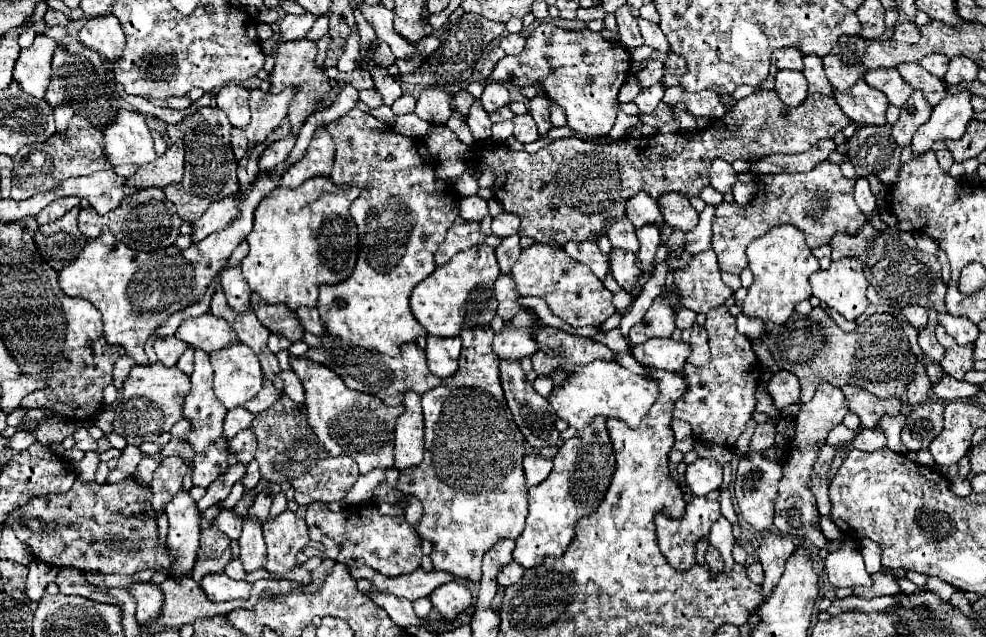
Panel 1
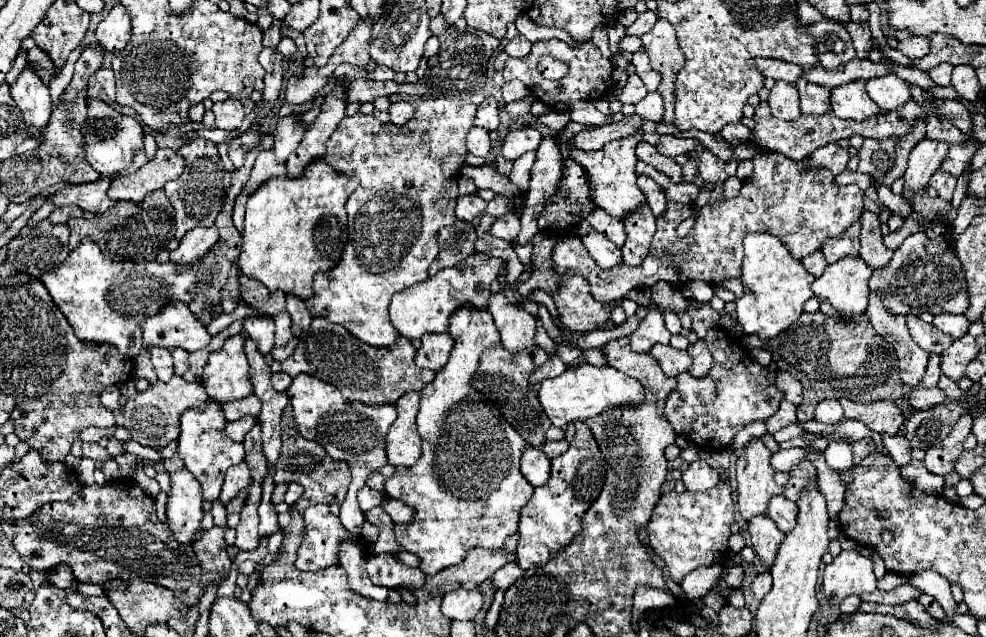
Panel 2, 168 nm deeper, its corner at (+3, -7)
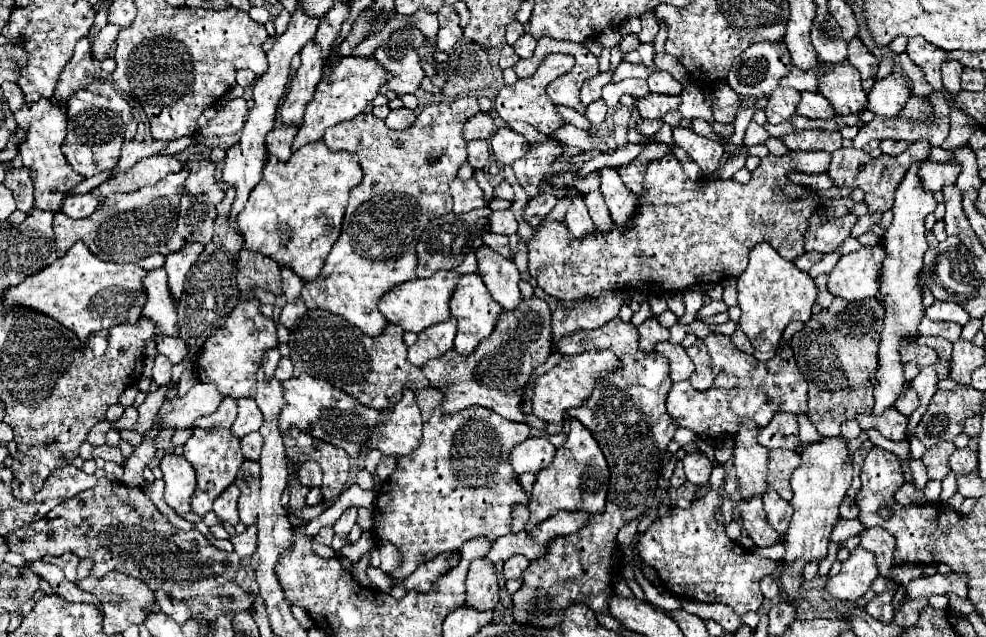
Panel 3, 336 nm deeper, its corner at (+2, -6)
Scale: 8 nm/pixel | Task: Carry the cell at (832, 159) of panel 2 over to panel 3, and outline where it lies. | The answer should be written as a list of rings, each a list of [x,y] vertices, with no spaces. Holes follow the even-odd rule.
[[[915,142],[911,144],[903,154],[899,156],[879,156],[873,160],[873,164],[869,164],[869,154],[865,150],[857,150],[853,146],[843,146],[839,150],[833,152],[833,160],[831,160],[831,168],[829,168],[829,176],[833,180],[833,184],[837,188],[861,188],[865,192],[863,202],[869,208],[869,214],[883,214],[885,210],[893,208],[893,192],[897,188],[897,184],[903,180],[905,172],[919,162],[925,162],[929,158],[929,150],[931,146],[925,142]]]

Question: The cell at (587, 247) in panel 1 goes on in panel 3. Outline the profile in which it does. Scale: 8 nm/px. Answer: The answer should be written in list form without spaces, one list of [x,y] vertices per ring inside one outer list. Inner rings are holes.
[[[673,152],[665,154],[663,158],[651,162],[647,166],[647,172],[645,172],[645,178],[643,178],[643,190],[645,194],[643,196],[637,196],[637,208],[635,208],[635,214],[633,214],[633,220],[627,224],[627,226],[617,226],[613,222],[611,230],[609,232],[601,232],[595,228],[595,232],[589,232],[585,234],[583,238],[575,238],[569,228],[565,228],[563,222],[547,222],[543,224],[545,216],[553,210],[555,206],[555,196],[551,194],[539,194],[535,196],[533,200],[529,200],[527,208],[525,208],[525,220],[527,224],[531,224],[535,228],[535,236],[529,240],[529,272],[531,276],[537,280],[537,284],[553,298],[557,300],[575,300],[575,298],[583,298],[583,296],[599,296],[607,290],[641,290],[641,292],[647,292],[647,294],[663,294],[663,292],[683,292],[685,288],[689,286],[695,286],[695,284],[711,284],[711,282],[721,282],[723,278],[731,278],[731,276],[739,276],[743,274],[743,270],[747,268],[747,258],[749,258],[749,252],[755,244],[759,242],[769,242],[785,260],[795,260],[797,256],[801,256],[805,250],[803,250],[803,238],[805,238],[805,228],[809,226],[809,216],[813,210],[823,210],[827,218],[833,218],[833,216],[843,216],[843,214],[849,214],[851,208],[853,208],[853,200],[851,198],[841,198],[841,200],[823,200],[817,196],[817,192],[813,188],[807,188],[807,186],[795,186],[787,180],[787,172],[789,170],[799,170],[799,172],[805,172],[805,174],[821,174],[821,172],[827,172],[829,170],[829,162],[831,162],[831,154],[829,152],[791,152],[787,156],[765,156],[761,160],[761,166],[753,172],[751,180],[747,184],[739,184],[739,182],[733,182],[733,180],[723,180],[723,178],[711,178],[711,176],[705,176],[705,178],[699,178],[699,180],[689,180],[679,164],[679,160],[675,158]]]

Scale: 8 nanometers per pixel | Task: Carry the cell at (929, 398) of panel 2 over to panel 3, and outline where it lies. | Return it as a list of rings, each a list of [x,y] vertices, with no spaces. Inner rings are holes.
[[[909,388],[905,394],[901,394],[901,396],[895,400],[893,408],[897,408],[897,412],[901,412],[901,414],[909,416],[909,414],[917,408],[917,404],[919,404],[917,392],[913,392],[913,388]]]

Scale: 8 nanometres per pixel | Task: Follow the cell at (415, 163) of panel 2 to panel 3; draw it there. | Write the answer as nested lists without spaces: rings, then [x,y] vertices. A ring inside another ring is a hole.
[[[465,96],[453,102],[427,106],[417,116],[415,124],[405,130],[389,130],[385,128],[385,122],[381,118],[375,118],[373,114],[359,114],[353,120],[345,120],[341,124],[327,128],[323,136],[325,144],[331,150],[355,152],[363,168],[363,180],[349,192],[349,204],[343,216],[341,234],[339,240],[333,244],[333,250],[325,260],[325,266],[321,268],[319,276],[313,282],[305,282],[301,290],[301,296],[309,310],[313,308],[329,310],[345,318],[359,330],[363,330],[367,336],[375,336],[383,332],[387,320],[377,310],[377,300],[389,288],[415,278],[413,272],[413,268],[417,268],[415,244],[425,224],[437,216],[451,212],[453,198],[449,196],[449,180],[453,180],[461,164],[467,162],[467,150],[465,150],[467,140],[461,136],[461,128],[475,112],[479,112],[477,98]]]

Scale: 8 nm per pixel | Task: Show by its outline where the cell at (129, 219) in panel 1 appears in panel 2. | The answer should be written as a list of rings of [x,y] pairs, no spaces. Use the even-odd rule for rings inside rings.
[[[164,191],[148,193],[140,203],[134,201],[118,201],[104,217],[94,219],[72,219],[70,225],[70,249],[76,249],[84,237],[96,241],[104,255],[116,261],[152,261],[158,253],[170,243],[176,233],[176,221],[172,213],[172,205],[168,203]]]

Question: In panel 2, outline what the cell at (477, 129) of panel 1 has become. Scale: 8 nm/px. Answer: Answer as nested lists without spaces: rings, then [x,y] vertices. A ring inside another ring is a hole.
[[[472,127],[470,133],[468,133],[468,139],[466,139],[466,147],[468,147],[470,153],[474,153],[478,157],[486,157],[488,151],[490,151],[488,131],[486,129],[478,129],[478,127]]]

